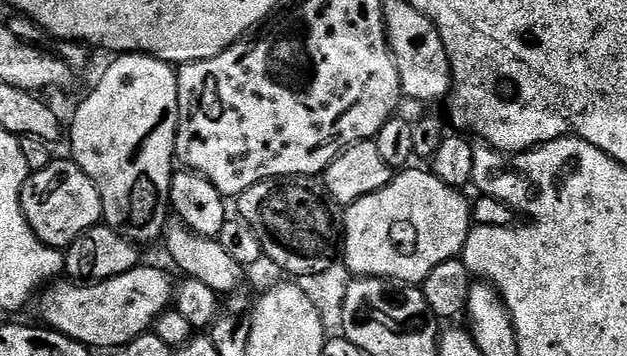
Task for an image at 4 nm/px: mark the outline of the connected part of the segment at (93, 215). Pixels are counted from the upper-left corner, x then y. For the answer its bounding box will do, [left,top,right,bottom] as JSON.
[19,160,103,251]

